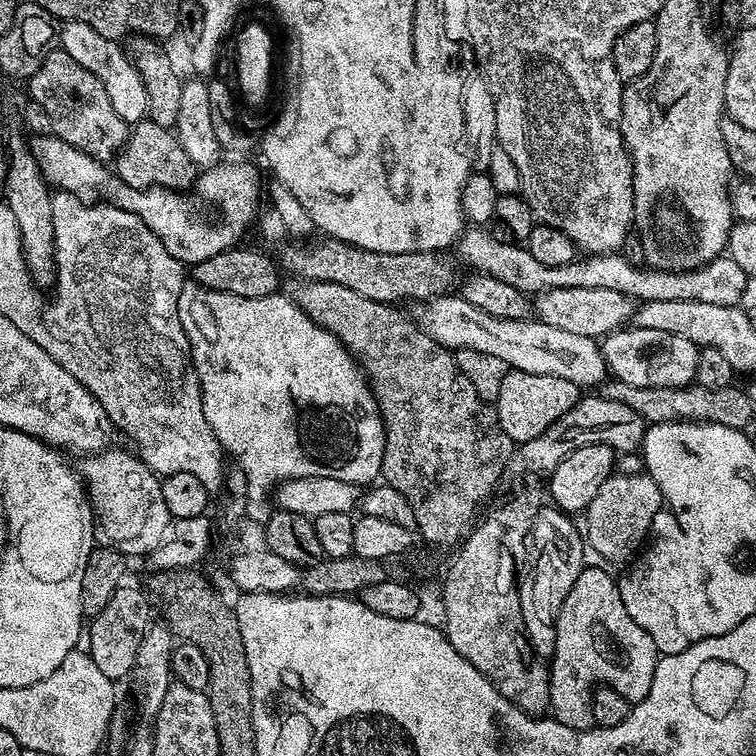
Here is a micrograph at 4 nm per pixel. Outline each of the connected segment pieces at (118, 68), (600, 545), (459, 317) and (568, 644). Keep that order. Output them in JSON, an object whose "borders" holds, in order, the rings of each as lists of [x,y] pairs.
{"borders":[[[[69,20],[59,29],[58,44],[63,52],[74,58],[74,62],[86,66],[86,70],[90,70],[90,74],[94,74],[98,82],[106,86],[106,94],[110,94],[110,102],[114,105],[118,118],[122,118],[130,126],[135,126],[147,117],[146,86],[142,86],[142,78],[132,65],[132,59],[117,41],[106,39],[102,34],[98,34],[98,30],[94,30],[94,26],[86,26],[86,22]]],[[[614,474],[606,482],[602,482],[602,490],[594,494],[594,502],[586,509],[588,516],[588,532],[586,528],[586,544],[604,560],[612,564],[620,564],[623,560],[631,561],[641,551],[642,545],[649,539],[654,522],[654,514],[662,510],[664,496],[652,477],[620,476]]],[[[460,294],[421,300],[411,308],[410,315],[416,325],[449,350],[469,348],[482,354],[494,354],[494,358],[502,358],[509,369],[566,378],[566,382],[574,382],[582,390],[592,390],[595,384],[605,383],[606,365],[601,345],[590,338],[582,338],[582,334],[566,334],[566,330],[543,324],[538,318],[503,320],[466,302]]],[[[584,567],[578,574],[562,610],[558,610],[554,654],[550,657],[551,719],[562,722],[579,732],[593,727],[592,693],[597,686],[613,688],[629,702],[646,698],[658,653],[654,638],[626,614],[617,577],[600,568]]]]}

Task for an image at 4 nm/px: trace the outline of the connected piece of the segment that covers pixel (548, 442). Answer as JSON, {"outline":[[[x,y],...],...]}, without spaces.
{"outline":[[[586,394],[559,423],[548,427],[542,435],[530,442],[519,445],[513,453],[509,469],[512,474],[536,474],[544,478],[551,475],[574,449],[591,443],[604,443],[620,454],[637,453],[644,443],[647,429],[645,420],[624,403],[606,399],[602,394]]]}

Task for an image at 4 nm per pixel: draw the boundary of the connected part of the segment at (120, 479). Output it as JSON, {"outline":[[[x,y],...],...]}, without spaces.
{"outline":[[[112,446],[102,452],[85,455],[81,459],[84,461],[81,462],[80,468],[78,467],[78,475],[87,491],[88,502],[92,505],[94,540],[99,547],[112,548],[126,558],[147,557],[156,549],[166,526],[173,520],[172,515],[166,510],[166,502],[162,499],[161,477],[151,472],[140,461],[139,456],[131,451],[118,452],[115,448]]]}

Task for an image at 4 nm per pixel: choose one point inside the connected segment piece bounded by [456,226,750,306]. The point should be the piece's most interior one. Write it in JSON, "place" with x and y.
{"place":[722,282]}

